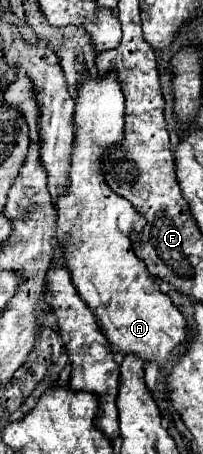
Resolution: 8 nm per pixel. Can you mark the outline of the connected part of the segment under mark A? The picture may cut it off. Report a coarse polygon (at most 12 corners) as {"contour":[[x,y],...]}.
{"contour":[[82,75],[56,239],[122,355],[162,365],[186,321],[130,237],[146,219],[100,175],[116,75]]}

